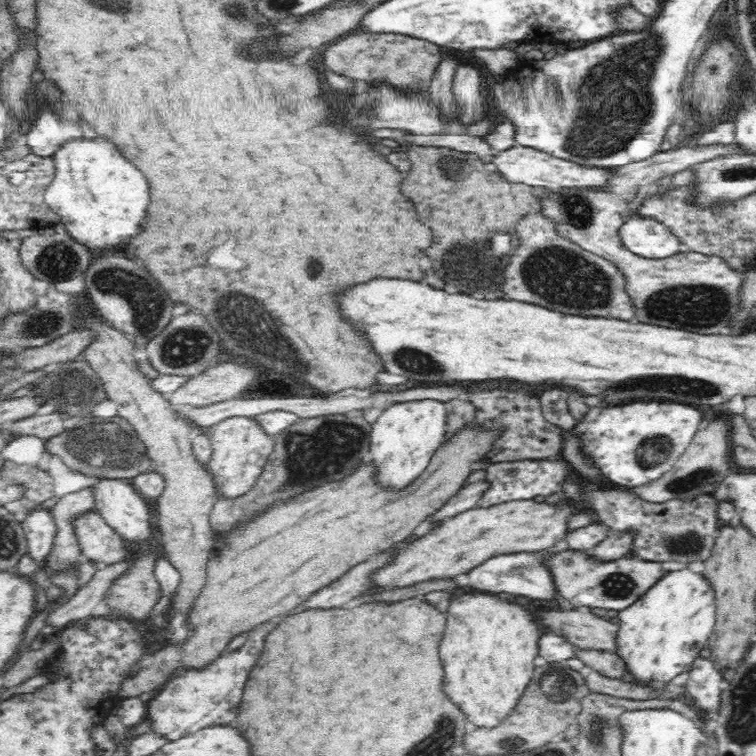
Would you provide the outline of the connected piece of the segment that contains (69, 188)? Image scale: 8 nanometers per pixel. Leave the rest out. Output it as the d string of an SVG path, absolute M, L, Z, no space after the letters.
M80 138L64 142L54 154L55 177L46 187L45 202L58 214L71 238L88 248L94 257L126 253L126 246L136 234L140 218L144 218L144 206L148 206L148 182L144 182L138 170L114 143L107 138Z

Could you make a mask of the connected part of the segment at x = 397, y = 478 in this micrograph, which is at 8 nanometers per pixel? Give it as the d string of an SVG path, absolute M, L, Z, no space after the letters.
M417 400L394 404L384 410L374 422L370 434L372 462L380 466L384 482L400 486L400 482L414 482L428 466L432 455L446 441L446 410L439 400Z

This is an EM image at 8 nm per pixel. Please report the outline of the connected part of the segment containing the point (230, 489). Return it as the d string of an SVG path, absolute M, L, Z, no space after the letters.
M230 417L216 425L211 438L212 458L206 469L212 475L218 497L235 499L246 494L262 474L268 462L268 456L274 450L273 437L264 433L264 429L253 418Z

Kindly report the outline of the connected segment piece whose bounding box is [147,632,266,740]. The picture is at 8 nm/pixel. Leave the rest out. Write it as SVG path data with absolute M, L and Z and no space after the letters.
M250 632L246 644L228 656L216 658L204 670L182 670L192 674L178 674L150 700L147 707L147 719L150 720L150 732L162 734L166 740L180 738L180 734L192 734L192 730L202 730L202 726L216 726L212 722L230 722L236 718L236 706L240 706L244 682L256 664L256 654L264 644L266 632Z

